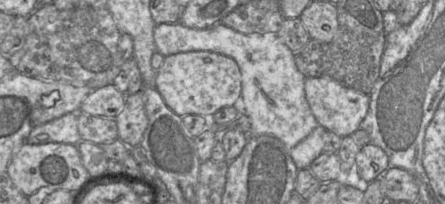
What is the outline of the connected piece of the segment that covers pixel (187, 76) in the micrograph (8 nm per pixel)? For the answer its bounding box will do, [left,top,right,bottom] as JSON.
[156,51,241,117]

